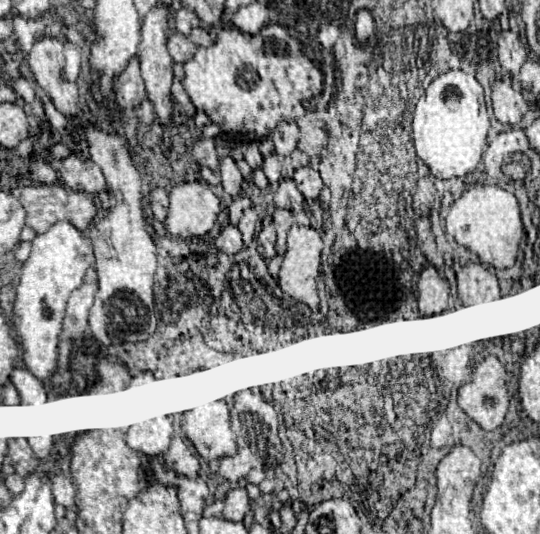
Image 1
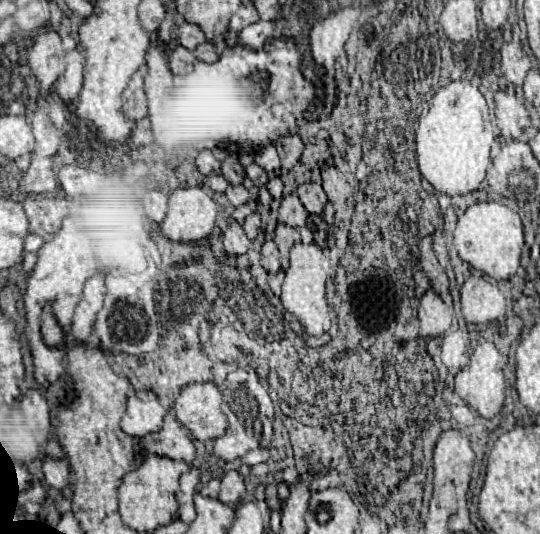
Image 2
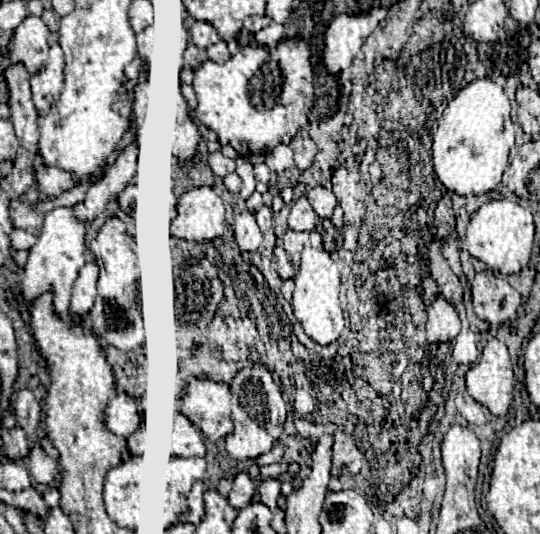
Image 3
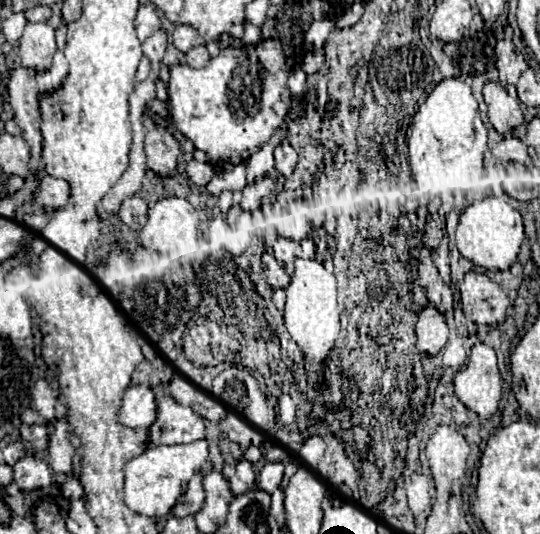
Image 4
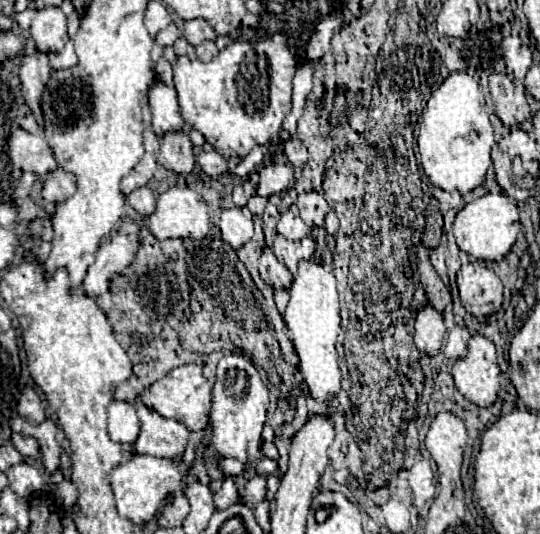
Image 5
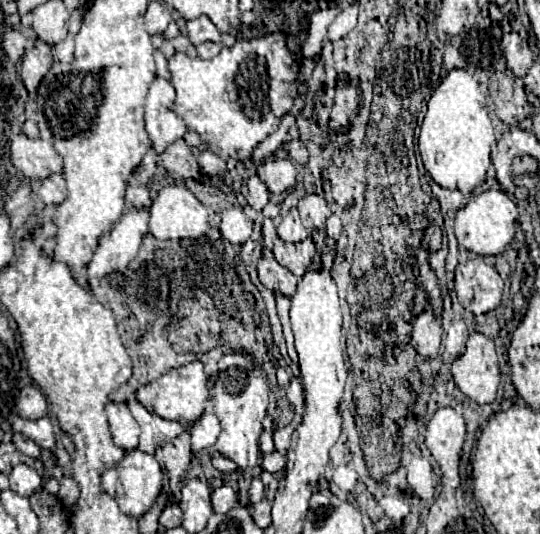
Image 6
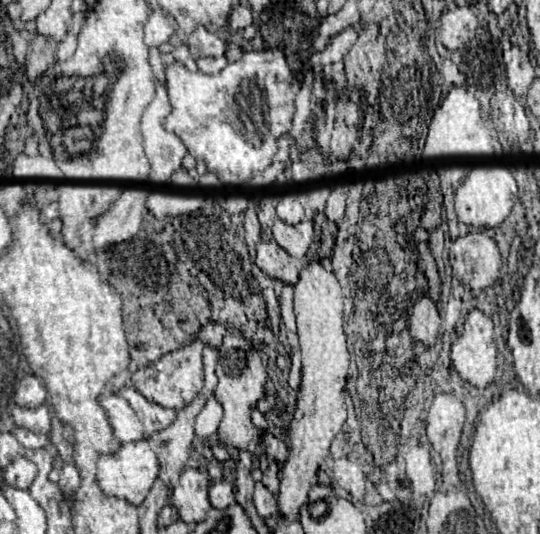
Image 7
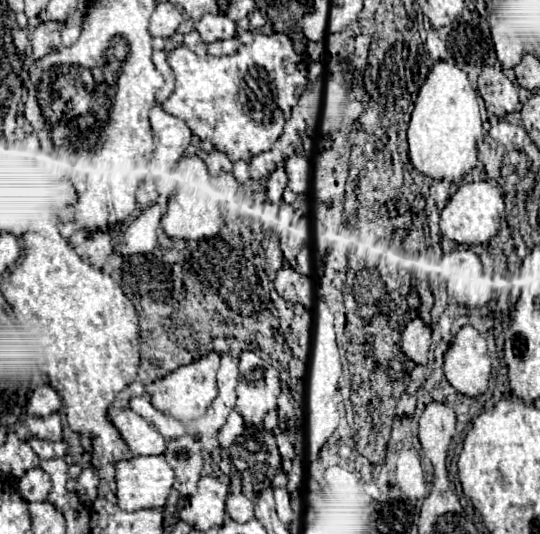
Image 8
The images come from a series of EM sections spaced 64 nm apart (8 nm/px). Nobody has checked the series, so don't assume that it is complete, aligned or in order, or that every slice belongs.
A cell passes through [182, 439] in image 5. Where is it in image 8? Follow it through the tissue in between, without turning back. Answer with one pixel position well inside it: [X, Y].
[168, 428]

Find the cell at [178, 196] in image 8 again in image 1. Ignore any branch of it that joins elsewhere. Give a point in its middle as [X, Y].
[193, 209]

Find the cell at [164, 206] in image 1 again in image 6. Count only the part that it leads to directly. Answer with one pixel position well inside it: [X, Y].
[139, 197]

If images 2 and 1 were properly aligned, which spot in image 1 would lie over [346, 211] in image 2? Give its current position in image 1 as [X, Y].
[343, 198]

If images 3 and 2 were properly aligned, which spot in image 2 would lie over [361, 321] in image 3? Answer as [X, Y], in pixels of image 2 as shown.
[353, 321]

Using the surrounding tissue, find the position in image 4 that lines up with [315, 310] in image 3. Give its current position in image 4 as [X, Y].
[307, 314]

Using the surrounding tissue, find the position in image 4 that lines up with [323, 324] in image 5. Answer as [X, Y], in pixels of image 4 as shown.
[324, 328]

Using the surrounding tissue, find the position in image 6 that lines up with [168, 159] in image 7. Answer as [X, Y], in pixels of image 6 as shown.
[168, 139]

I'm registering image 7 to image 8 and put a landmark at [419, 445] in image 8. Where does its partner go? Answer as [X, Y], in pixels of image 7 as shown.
[428, 438]

